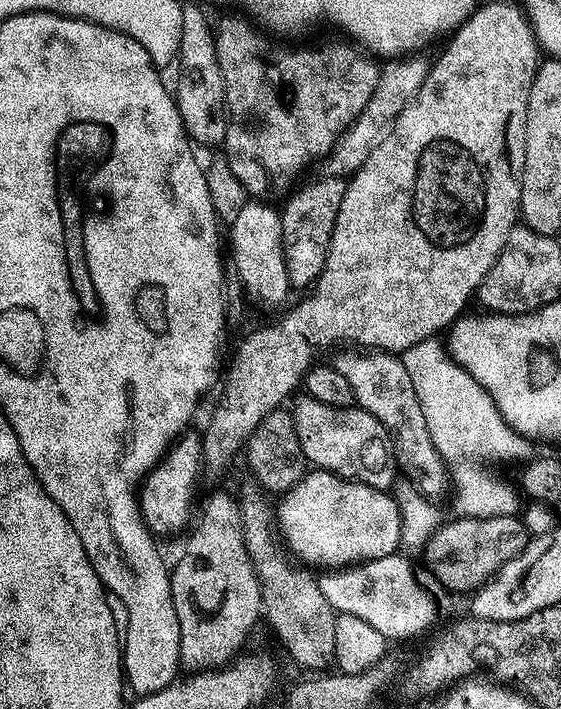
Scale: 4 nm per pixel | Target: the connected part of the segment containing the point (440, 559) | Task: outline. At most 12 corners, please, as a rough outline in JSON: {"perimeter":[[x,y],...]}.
{"perimeter":[[519,515],[455,518],[422,555],[471,593],[528,545]]}

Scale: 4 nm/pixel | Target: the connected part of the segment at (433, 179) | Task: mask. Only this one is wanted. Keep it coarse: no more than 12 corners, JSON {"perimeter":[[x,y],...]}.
{"perimeter":[[481,3],[347,181],[326,266],[236,348],[220,472],[312,347],[443,333],[520,216],[538,67]]}

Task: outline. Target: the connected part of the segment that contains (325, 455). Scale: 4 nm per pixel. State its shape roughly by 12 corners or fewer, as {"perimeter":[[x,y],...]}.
{"perimeter":[[297,395],[309,465],[391,489],[388,431],[359,406]]}

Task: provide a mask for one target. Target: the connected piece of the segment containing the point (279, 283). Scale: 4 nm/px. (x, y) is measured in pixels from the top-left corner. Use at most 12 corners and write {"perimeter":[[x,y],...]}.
{"perimeter":[[242,206],[226,232],[239,283],[272,304],[290,293],[280,212]]}

